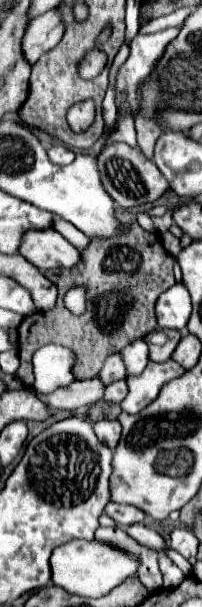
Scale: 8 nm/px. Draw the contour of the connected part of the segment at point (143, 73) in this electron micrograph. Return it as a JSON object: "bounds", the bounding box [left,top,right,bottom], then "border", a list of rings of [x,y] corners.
{"bounds":[116,26,180,118],"border":[[[180,26],[166,28],[154,34],[136,34],[130,44],[130,56],[120,66],[116,76],[116,106],[124,108],[128,104],[132,116],[135,118],[140,110],[140,84],[150,76],[152,68],[156,68],[156,62],[160,56],[164,56],[164,46],[168,46],[180,32]]]}

